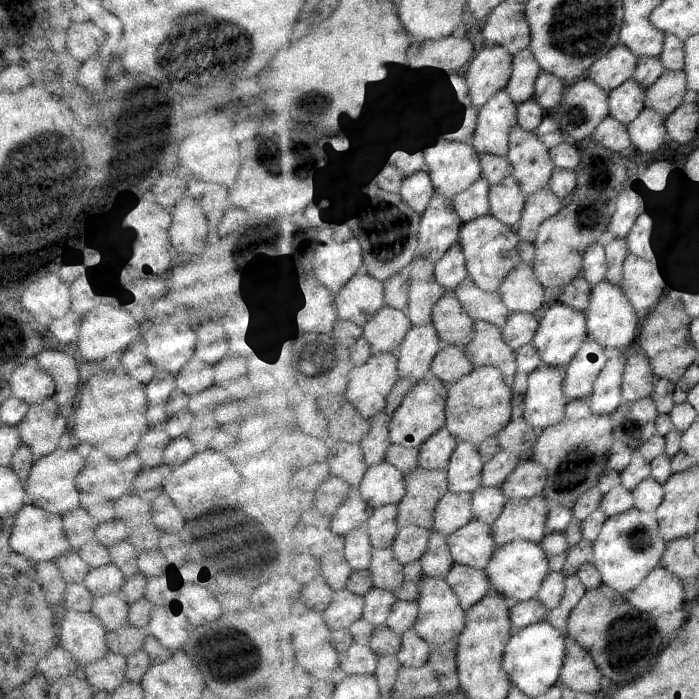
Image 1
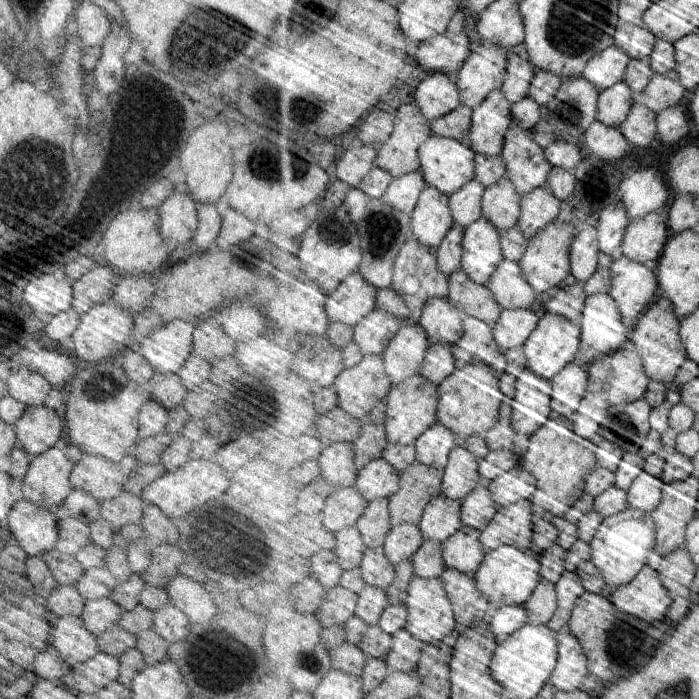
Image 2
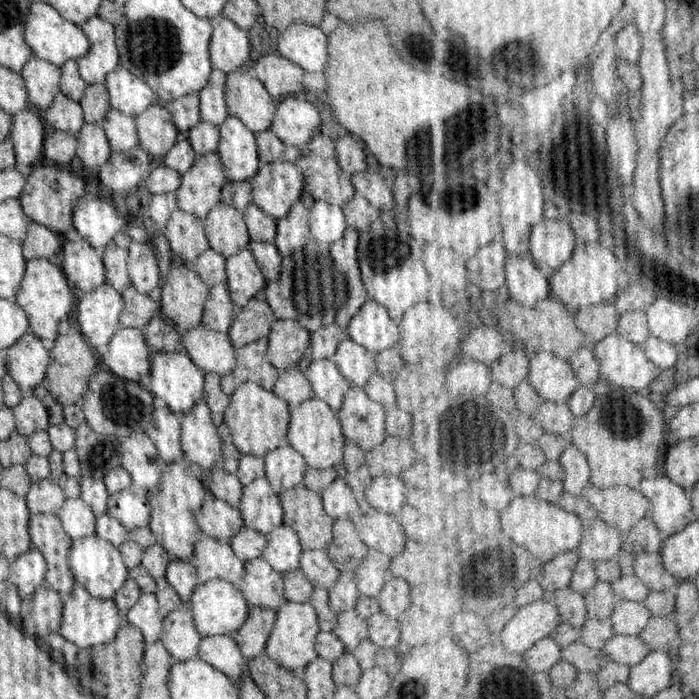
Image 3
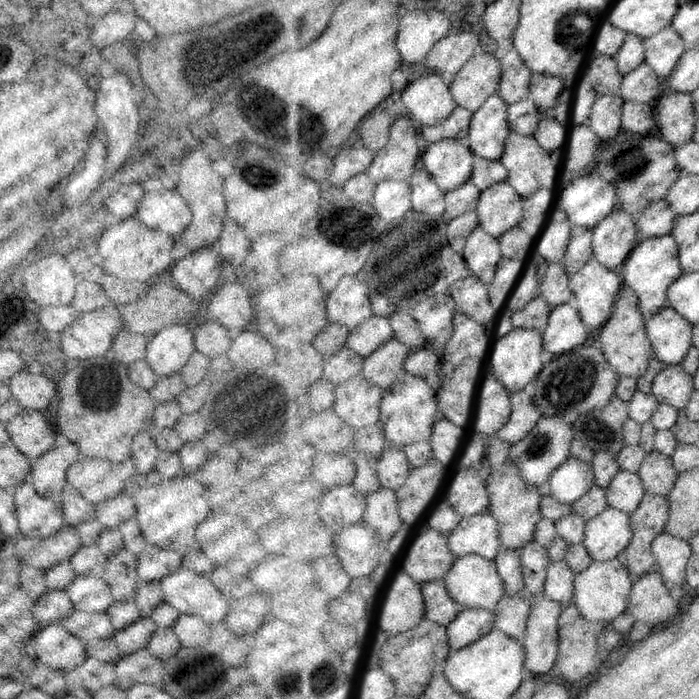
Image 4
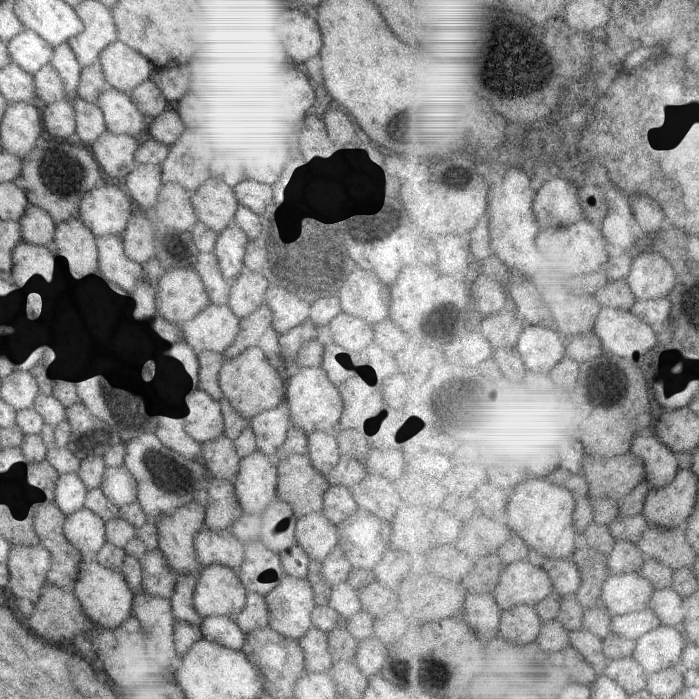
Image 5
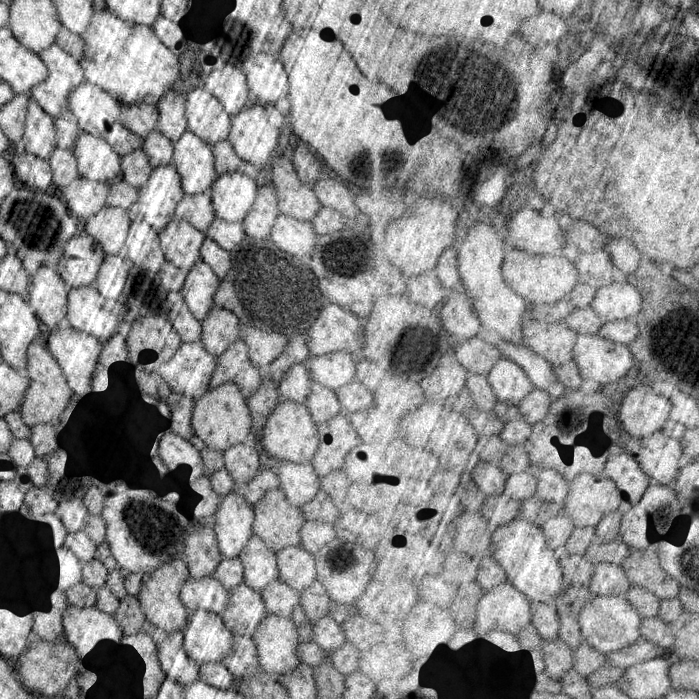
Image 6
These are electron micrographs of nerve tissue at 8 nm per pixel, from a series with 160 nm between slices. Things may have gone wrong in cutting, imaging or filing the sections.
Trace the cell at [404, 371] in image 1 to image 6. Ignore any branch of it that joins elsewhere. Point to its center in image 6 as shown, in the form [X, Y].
[320, 403]

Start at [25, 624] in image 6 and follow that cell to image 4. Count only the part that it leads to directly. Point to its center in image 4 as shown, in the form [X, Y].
[673, 553]

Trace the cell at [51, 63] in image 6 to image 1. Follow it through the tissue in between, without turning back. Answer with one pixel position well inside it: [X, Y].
[645, 40]

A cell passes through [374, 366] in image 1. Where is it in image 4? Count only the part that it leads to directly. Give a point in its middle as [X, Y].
[358, 402]

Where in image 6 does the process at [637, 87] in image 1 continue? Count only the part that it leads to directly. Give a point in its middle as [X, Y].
[95, 162]

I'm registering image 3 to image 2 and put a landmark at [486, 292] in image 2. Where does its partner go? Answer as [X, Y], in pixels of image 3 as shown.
[233, 318]

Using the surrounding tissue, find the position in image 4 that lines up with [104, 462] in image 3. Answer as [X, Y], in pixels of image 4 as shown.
[602, 434]

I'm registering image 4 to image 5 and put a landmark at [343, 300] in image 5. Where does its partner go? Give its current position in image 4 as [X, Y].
[365, 304]

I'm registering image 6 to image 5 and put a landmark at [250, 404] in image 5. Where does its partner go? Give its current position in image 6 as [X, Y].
[220, 443]

